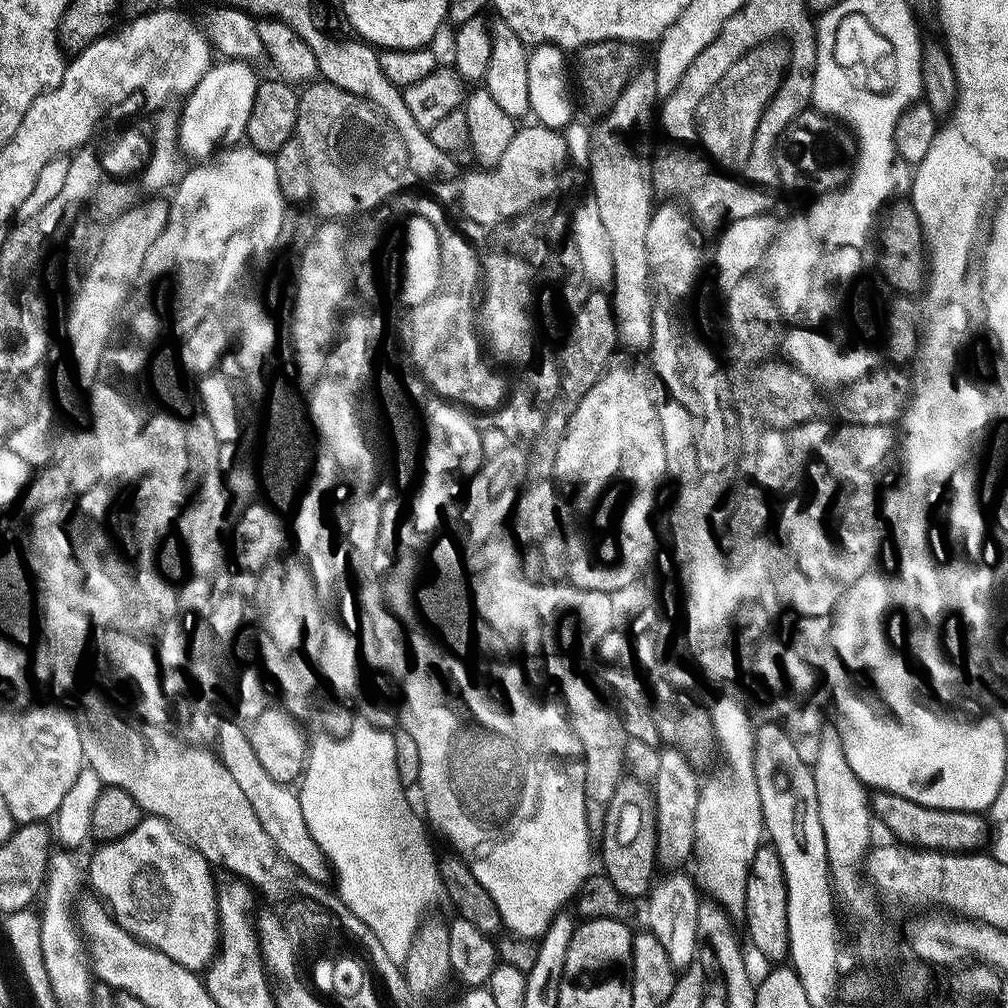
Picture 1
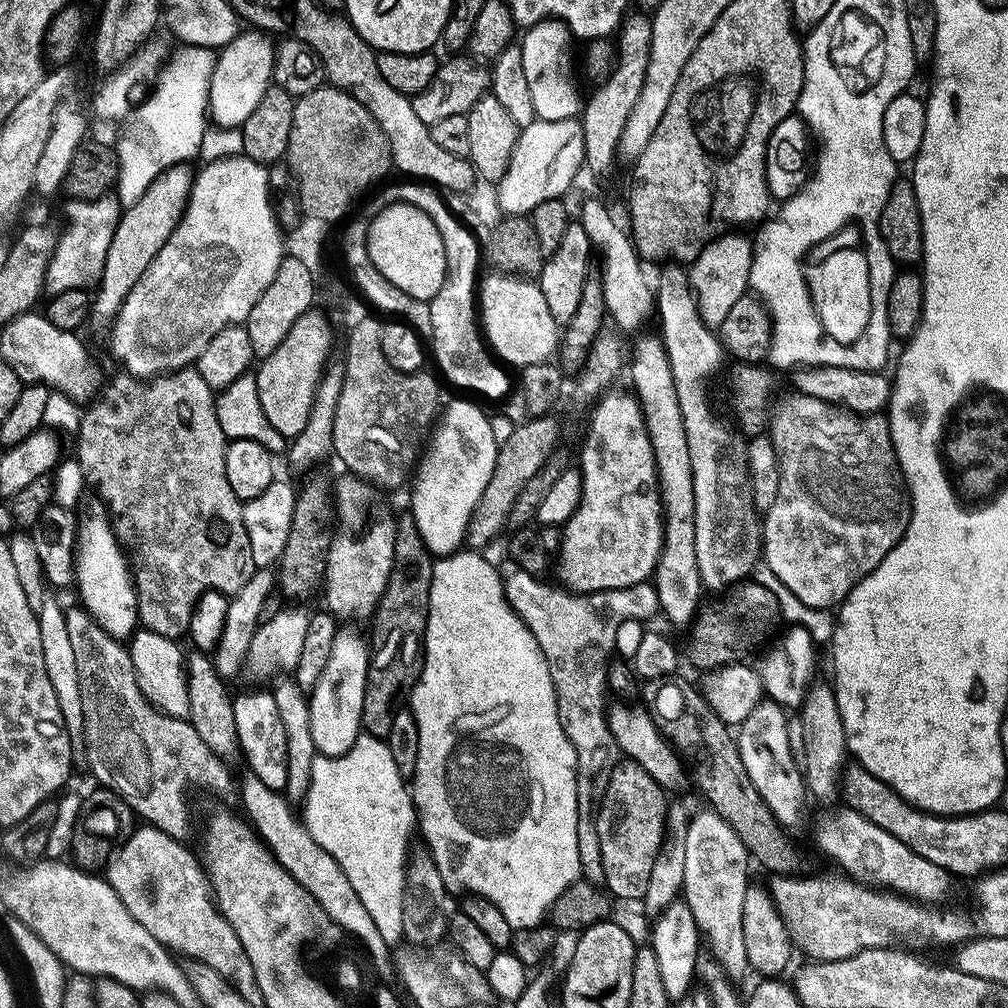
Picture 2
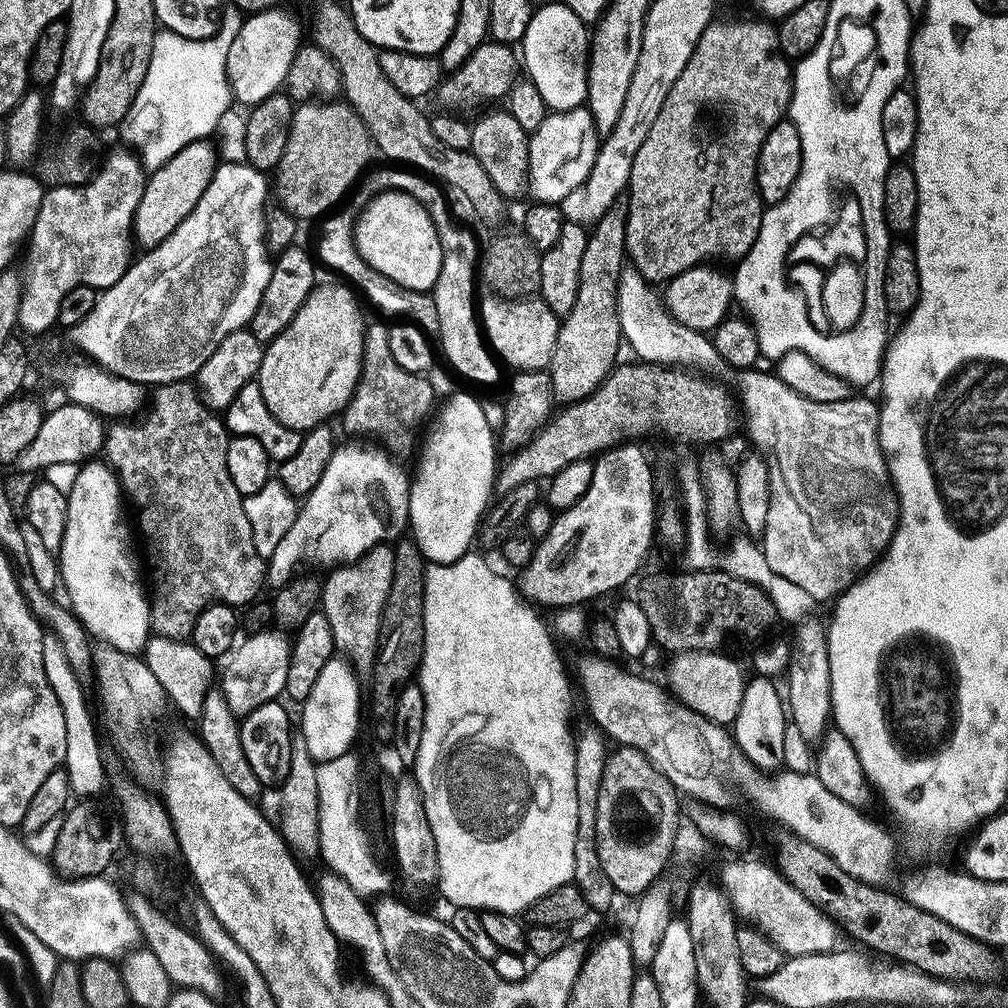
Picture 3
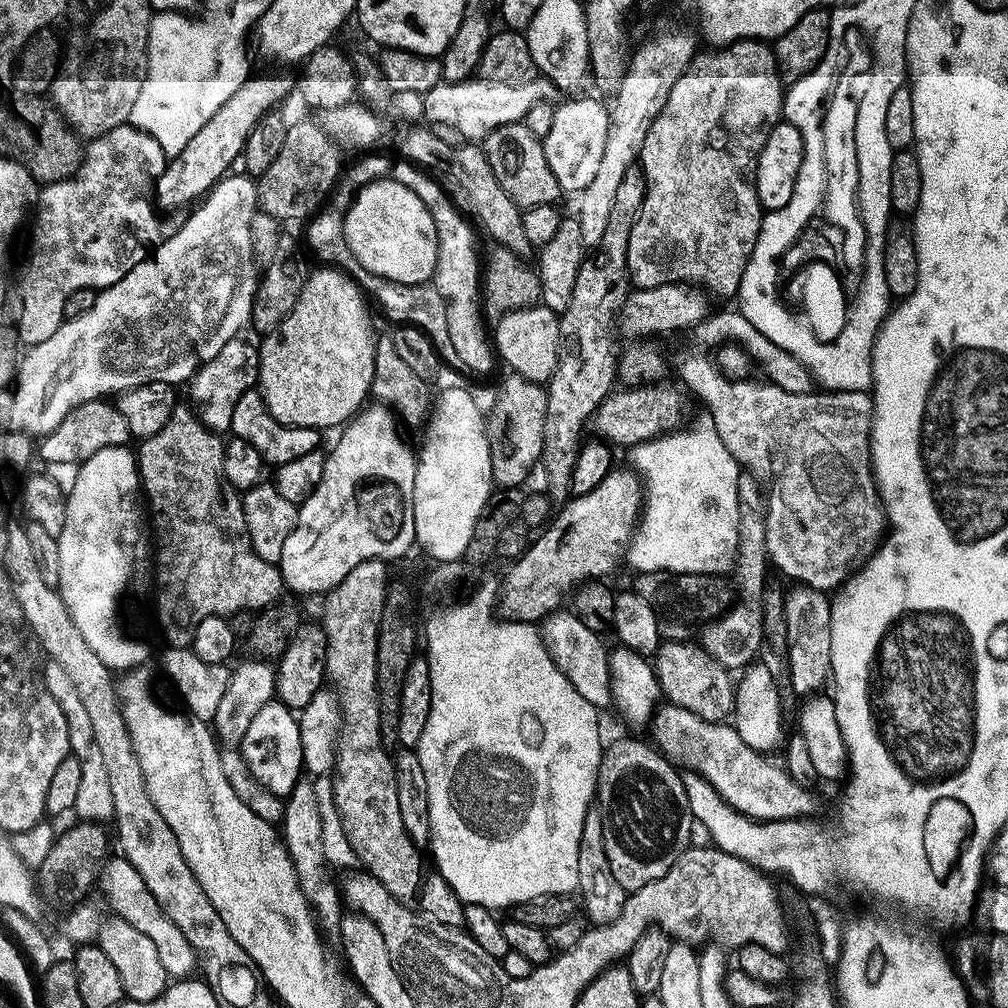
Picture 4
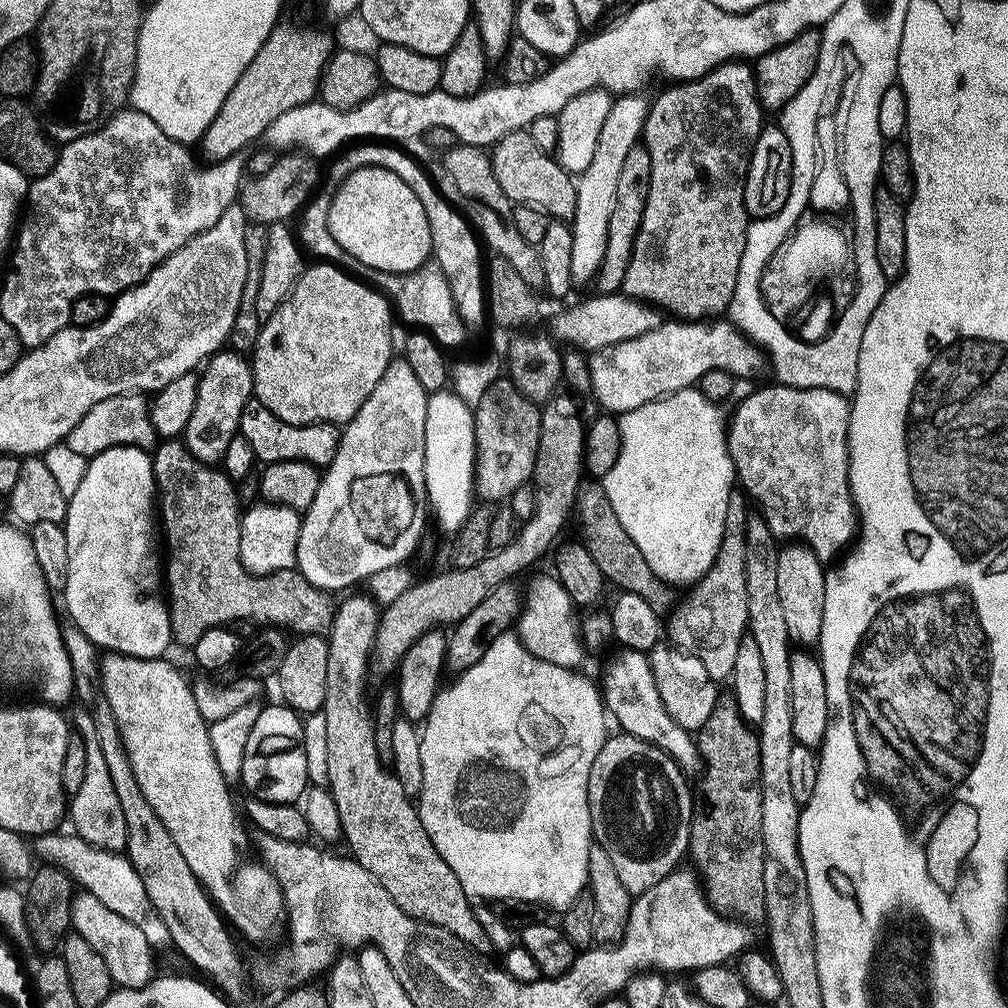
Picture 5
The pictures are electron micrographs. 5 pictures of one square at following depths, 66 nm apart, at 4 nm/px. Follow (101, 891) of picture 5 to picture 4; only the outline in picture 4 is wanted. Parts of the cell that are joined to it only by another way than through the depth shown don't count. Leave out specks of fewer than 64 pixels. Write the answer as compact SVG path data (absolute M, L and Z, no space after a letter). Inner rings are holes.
M125 858L111 860L109 859L101 867L98 877L99 891L104 891L105 898L109 900L113 910L117 912L115 915L121 921L134 926L142 934L146 934L146 938L150 938L150 942L154 942L154 946L158 946L162 966L166 966L169 977L180 982L187 981L195 973L192 972L195 968L197 971L198 953L192 948L182 930L160 908L154 894L147 889L146 882L142 880L141 874L138 874L138 870L131 865L130 861Z

